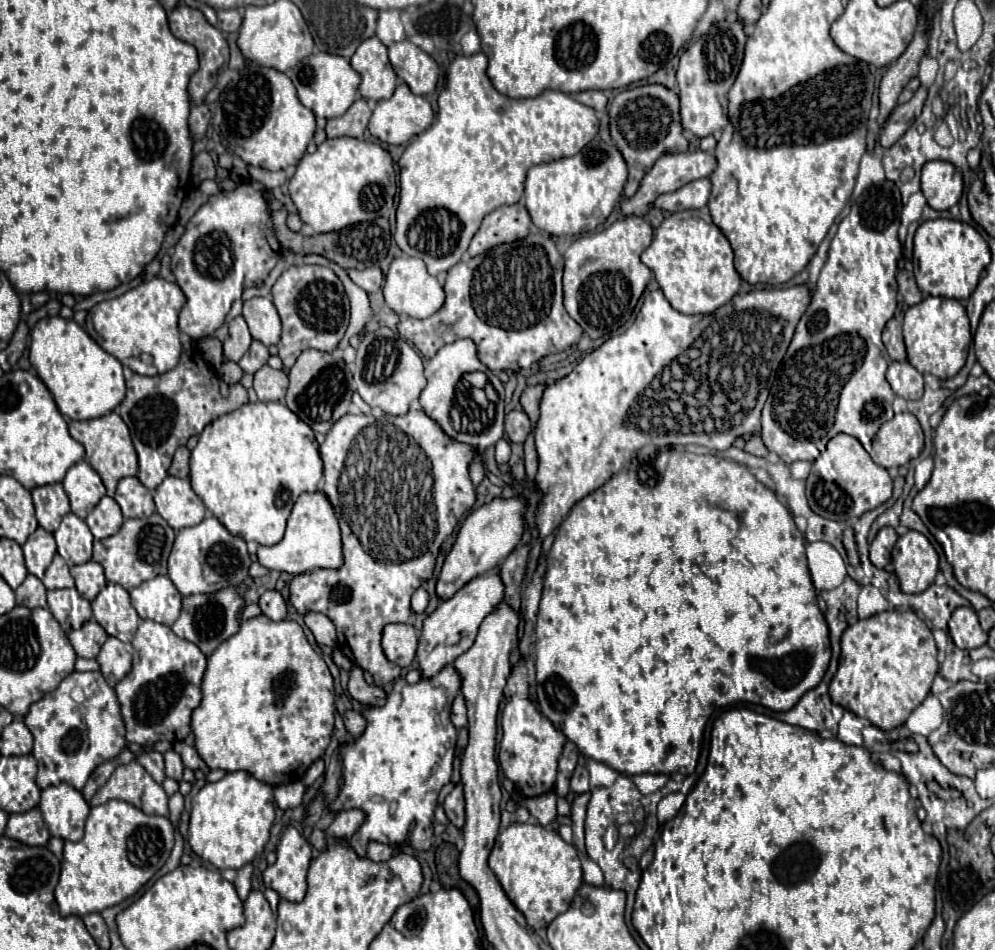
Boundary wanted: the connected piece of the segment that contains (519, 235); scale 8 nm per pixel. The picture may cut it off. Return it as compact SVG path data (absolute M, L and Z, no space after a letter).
M523 202L521 208L517 204L501 206L483 218L479 232L471 240L469 254L477 256L499 244L523 240L529 234L529 228L531 228L531 216L523 206Z

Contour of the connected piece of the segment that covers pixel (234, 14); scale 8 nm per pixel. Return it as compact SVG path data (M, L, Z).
M217 10L217 18L219 18L219 30L227 34L237 32L243 22L243 16L239 10Z

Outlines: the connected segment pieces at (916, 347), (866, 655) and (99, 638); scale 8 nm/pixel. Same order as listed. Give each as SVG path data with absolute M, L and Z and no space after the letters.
M927 296L919 304L909 306L903 322L903 338L907 346L907 360L921 374L933 374L939 380L953 378L965 364L967 350L971 344L969 318L959 300Z
M885 610L871 618L859 620L841 636L839 670L829 684L829 696L835 704L857 714L859 718L867 718L873 726L881 730L893 730L901 726L909 718L909 714L925 700L937 670L937 646L927 624L913 610Z
M93 618L87 620L79 630L69 632L69 642L81 658L97 658L105 640L107 632Z

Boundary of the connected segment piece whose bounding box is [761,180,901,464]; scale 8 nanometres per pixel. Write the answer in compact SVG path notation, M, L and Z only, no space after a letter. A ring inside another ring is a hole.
M879 182L867 188L855 204L851 204L849 214L841 220L837 234L831 240L829 258L817 280L811 308L801 316L789 350L777 370L777 380L769 390L769 398L763 408L761 418L761 438L769 452L775 452L781 460L789 464L789 444L791 442L811 442L824 452L829 438L839 432L855 436L867 452L871 452L871 438L877 434L879 426L893 418L893 390L885 380L887 356L881 342L881 330L887 320L893 318L897 308L897 260L901 258L901 242L897 238L901 212L901 194L895 182Z

